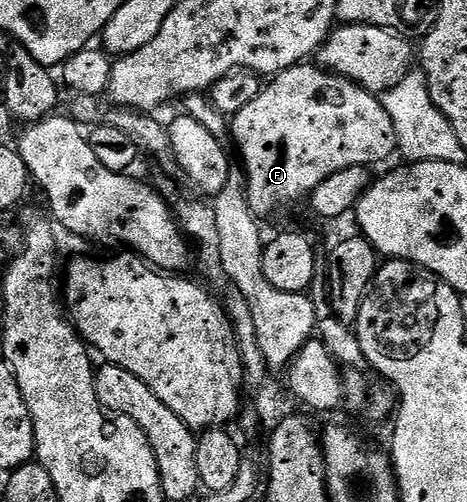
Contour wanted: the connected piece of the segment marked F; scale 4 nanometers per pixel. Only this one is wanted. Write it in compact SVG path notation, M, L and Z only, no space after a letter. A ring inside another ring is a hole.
M301 63L275 74L272 81L263 86L257 98L247 107L242 107L230 121L230 137L236 140L244 175L248 179L248 205L257 218L264 219L267 213L292 205L299 197L307 198L322 182L330 179L346 167L367 165L375 167L379 161L397 152L394 123L386 115L383 100L369 93L346 77L328 72L316 63Z

